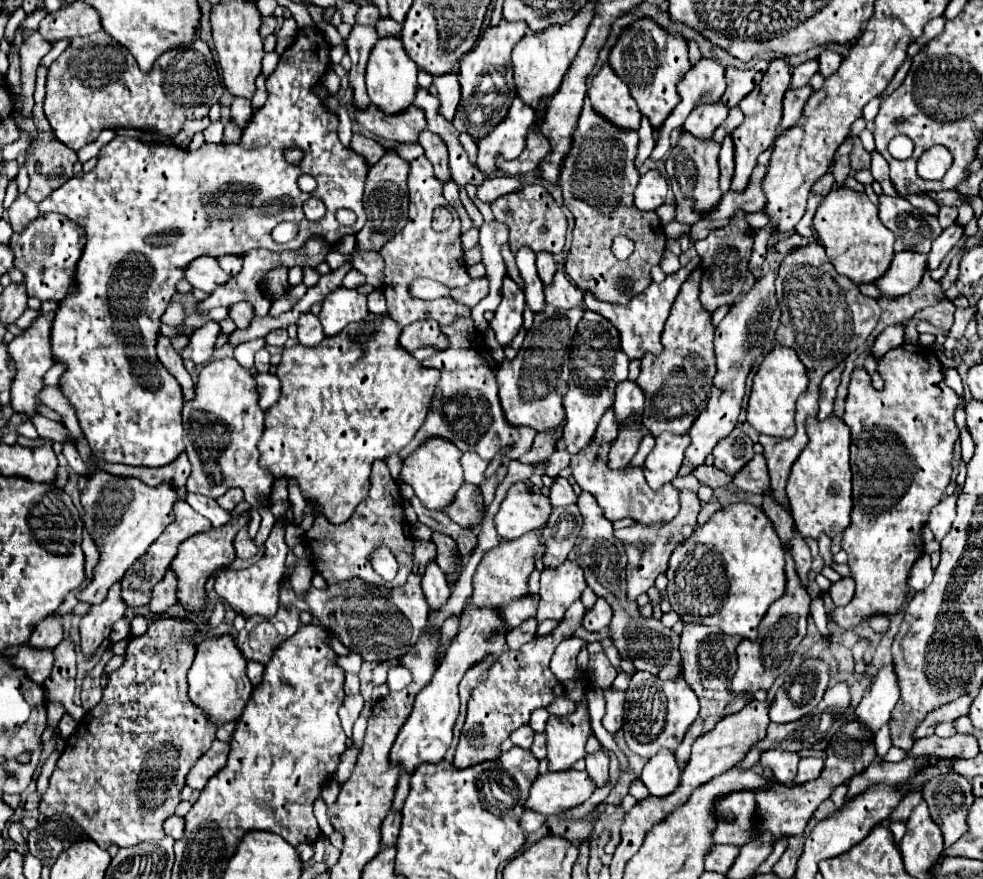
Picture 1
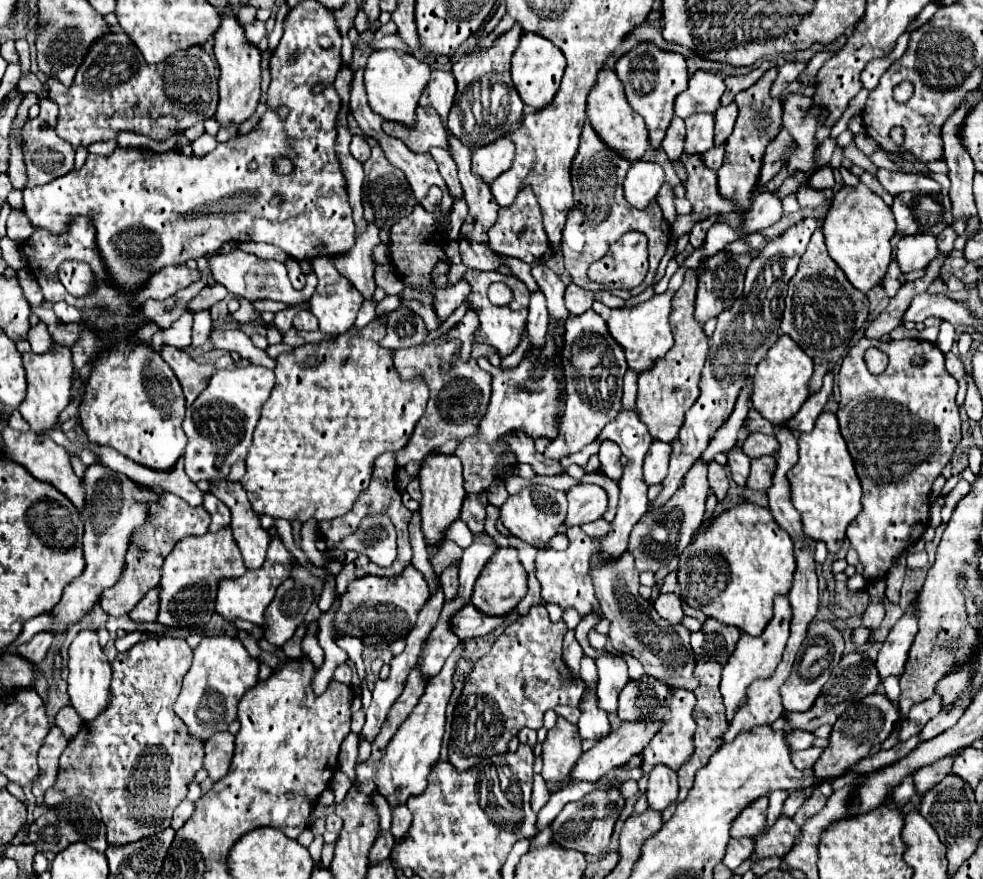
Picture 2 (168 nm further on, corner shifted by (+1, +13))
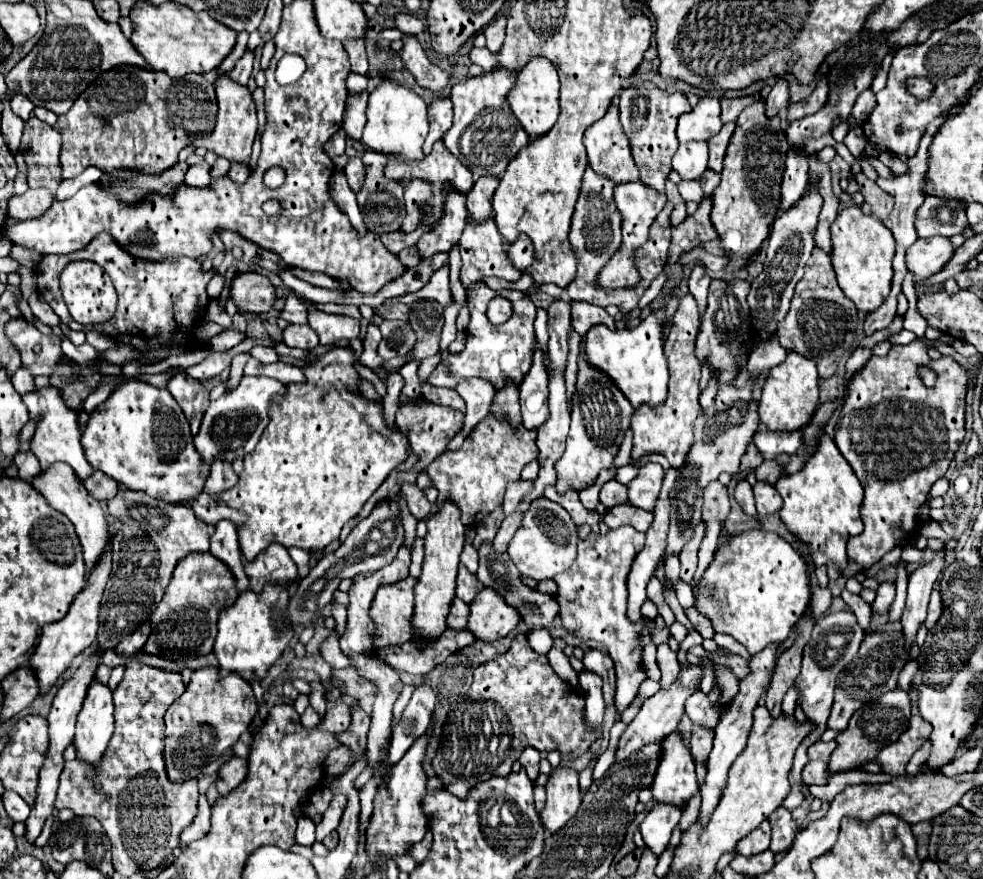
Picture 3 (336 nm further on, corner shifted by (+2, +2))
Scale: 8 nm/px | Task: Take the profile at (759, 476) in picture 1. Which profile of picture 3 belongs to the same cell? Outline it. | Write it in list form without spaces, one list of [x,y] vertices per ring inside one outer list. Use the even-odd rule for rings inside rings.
[[[756,481],[756,485],[754,485],[754,499],[756,499],[758,515],[768,515],[768,513],[780,511],[782,497],[776,491],[776,485],[774,483]]]

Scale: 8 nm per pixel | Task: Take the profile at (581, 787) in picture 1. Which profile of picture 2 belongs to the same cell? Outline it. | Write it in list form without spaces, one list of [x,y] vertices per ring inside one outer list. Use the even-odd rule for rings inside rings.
[[[635,720],[635,722],[623,722],[617,730],[613,730],[611,734],[607,734],[605,738],[601,738],[589,752],[585,752],[579,762],[575,764],[571,778],[573,782],[577,780],[589,780],[589,782],[597,782],[599,778],[603,778],[611,768],[623,766],[631,756],[641,754],[641,750],[649,744],[649,738],[653,738],[653,734],[657,734],[657,728],[661,728],[661,722],[645,722],[645,720]]]

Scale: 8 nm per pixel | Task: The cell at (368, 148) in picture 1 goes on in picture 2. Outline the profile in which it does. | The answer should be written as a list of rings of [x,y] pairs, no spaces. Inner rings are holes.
[[[353,136],[353,140],[351,140],[351,156],[363,164],[369,158],[369,154],[371,154],[371,148],[365,142],[365,138]]]

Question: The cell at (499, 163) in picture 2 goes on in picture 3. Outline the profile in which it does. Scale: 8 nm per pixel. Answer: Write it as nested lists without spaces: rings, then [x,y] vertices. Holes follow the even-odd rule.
[[[486,175],[486,177],[480,177],[474,187],[468,191],[468,213],[470,213],[470,219],[474,223],[480,223],[484,221],[486,217],[492,215],[492,195],[494,191],[498,189],[498,183],[500,179],[498,177],[492,177],[492,175]]]

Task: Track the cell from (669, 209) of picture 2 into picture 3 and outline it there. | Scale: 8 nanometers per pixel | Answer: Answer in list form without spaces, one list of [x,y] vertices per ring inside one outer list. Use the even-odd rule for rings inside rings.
[[[656,85],[648,87],[626,87],[620,93],[620,121],[624,133],[632,141],[632,155],[640,169],[640,181],[648,187],[654,187],[659,193],[665,193],[666,177],[672,171],[672,157],[678,149],[676,139],[676,121],[682,113],[690,111],[690,103],[682,91],[668,93]]]

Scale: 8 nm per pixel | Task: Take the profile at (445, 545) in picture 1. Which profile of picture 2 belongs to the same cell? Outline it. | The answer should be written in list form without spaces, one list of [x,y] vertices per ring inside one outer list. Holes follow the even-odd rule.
[[[449,566],[441,574],[441,588],[443,588],[443,594],[445,594],[445,602],[453,602],[453,598],[457,598],[457,586],[459,586],[457,572],[459,572],[457,566]]]

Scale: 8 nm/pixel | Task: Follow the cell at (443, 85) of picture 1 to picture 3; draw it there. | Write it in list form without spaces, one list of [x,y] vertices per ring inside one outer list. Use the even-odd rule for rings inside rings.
[[[434,95],[432,103],[428,105],[428,121],[430,121],[430,133],[424,143],[426,155],[432,151],[434,141],[442,139],[442,135],[452,127],[452,101],[448,97]]]

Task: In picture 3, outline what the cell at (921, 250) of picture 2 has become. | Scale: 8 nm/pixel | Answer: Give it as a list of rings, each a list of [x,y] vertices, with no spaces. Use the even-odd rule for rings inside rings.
[[[946,237],[916,239],[906,251],[906,267],[914,277],[926,279],[938,273],[952,257],[954,247]]]

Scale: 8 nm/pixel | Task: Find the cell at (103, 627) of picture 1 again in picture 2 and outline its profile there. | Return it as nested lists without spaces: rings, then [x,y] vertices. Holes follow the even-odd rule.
[[[93,630],[79,632],[73,640],[73,644],[69,646],[67,684],[69,684],[69,702],[83,722],[91,722],[101,712],[105,712],[105,708],[109,706],[109,702],[111,702],[109,682],[111,682],[111,664],[107,662],[107,656],[103,654],[103,650],[99,646],[97,632],[93,632]]]

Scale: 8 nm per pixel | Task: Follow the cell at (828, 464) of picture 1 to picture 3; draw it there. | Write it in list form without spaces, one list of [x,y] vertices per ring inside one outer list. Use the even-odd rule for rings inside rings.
[[[822,435],[816,453],[806,461],[802,471],[784,477],[776,483],[778,493],[784,499],[780,517],[786,523],[788,531],[810,543],[816,565],[828,567],[828,577],[838,579],[848,565],[846,541],[850,535],[862,531],[860,507],[862,507],[862,485],[854,475],[848,461],[838,451],[830,435]]]

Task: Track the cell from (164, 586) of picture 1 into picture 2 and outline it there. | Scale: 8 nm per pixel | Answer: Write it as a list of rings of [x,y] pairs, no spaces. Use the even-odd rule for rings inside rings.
[[[153,588],[147,592],[147,596],[129,612],[129,618],[133,622],[153,622],[159,612],[159,588]]]

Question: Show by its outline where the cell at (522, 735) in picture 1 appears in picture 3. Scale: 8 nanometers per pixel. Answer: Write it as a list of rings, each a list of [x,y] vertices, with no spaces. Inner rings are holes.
[[[526,747],[520,755],[520,763],[522,767],[526,769],[528,777],[534,781],[536,775],[538,775],[538,763],[540,763],[540,753],[534,749],[534,747]]]

